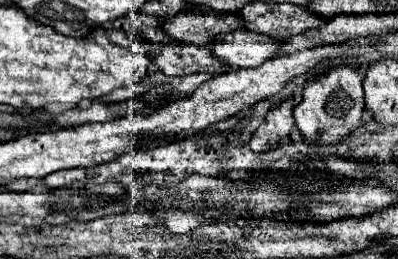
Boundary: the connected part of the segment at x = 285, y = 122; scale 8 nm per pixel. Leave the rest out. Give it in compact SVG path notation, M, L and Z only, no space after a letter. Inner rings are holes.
M286 98L280 106L272 108L266 114L266 120L258 126L258 130L250 138L250 148L256 152L270 150L276 144L284 142L290 136L290 130L294 126L294 116L292 116L294 100Z

